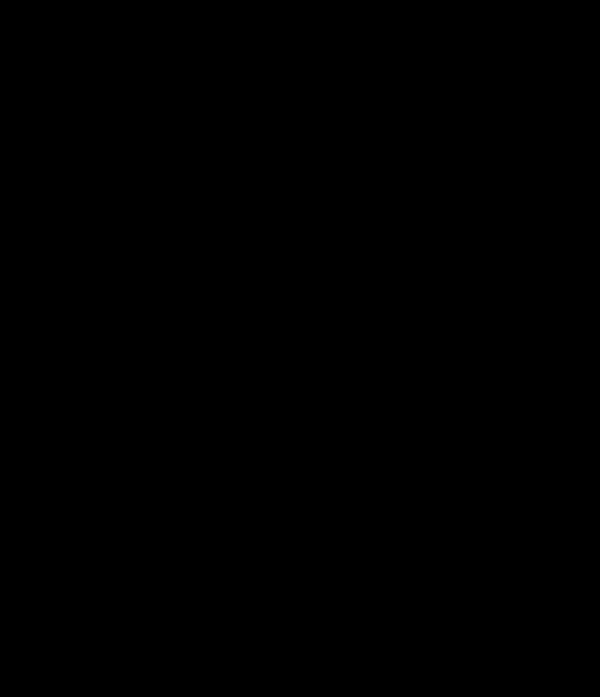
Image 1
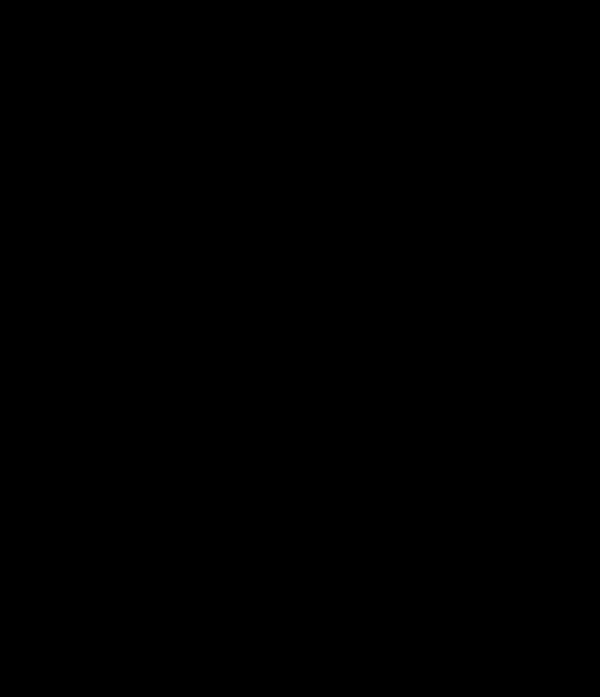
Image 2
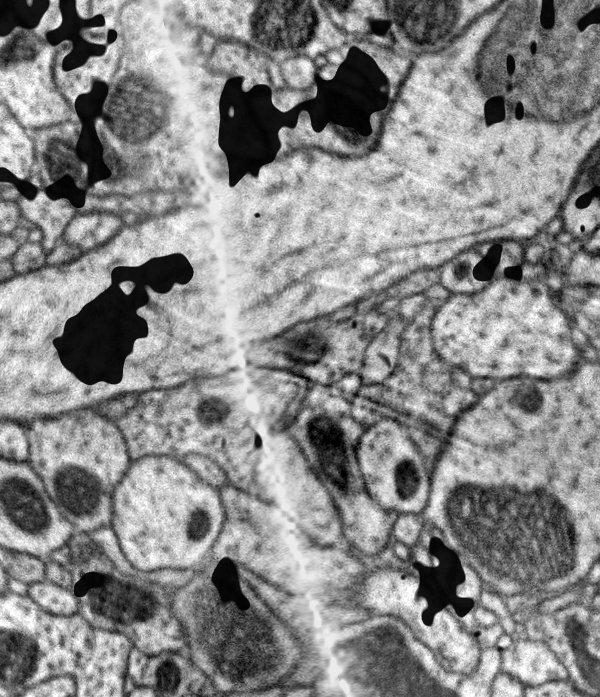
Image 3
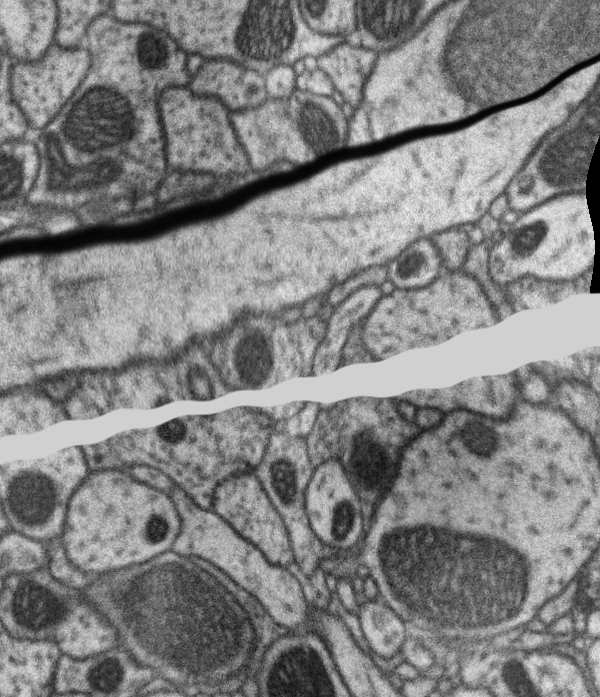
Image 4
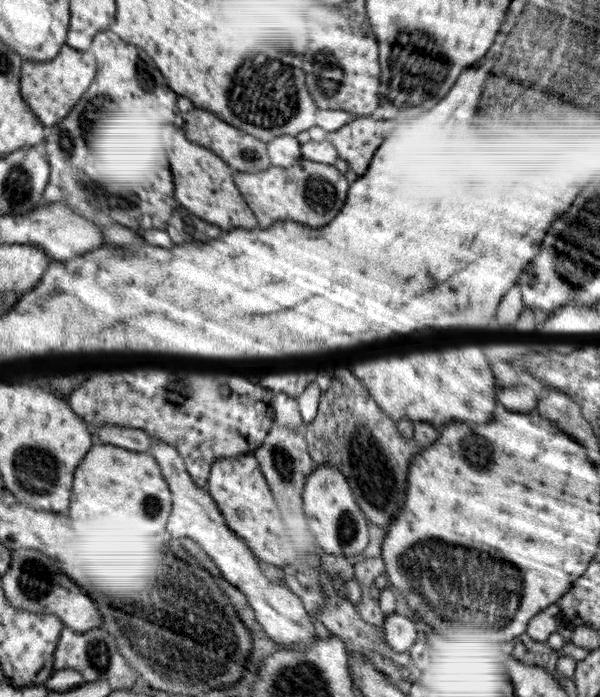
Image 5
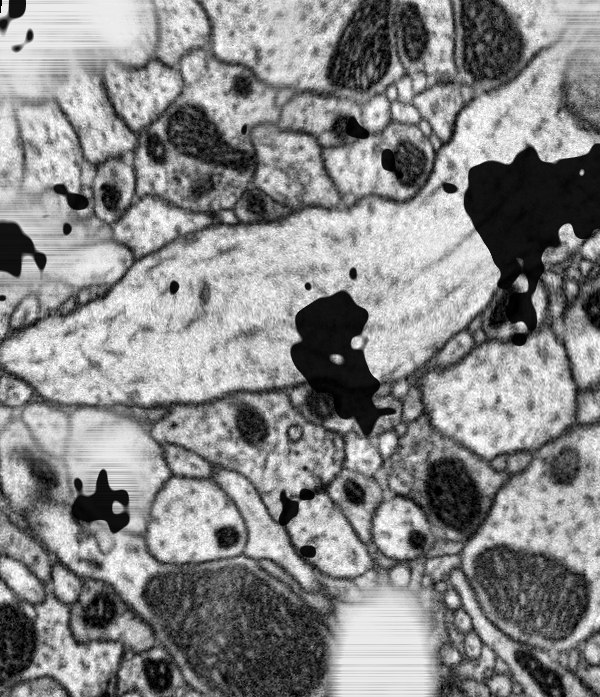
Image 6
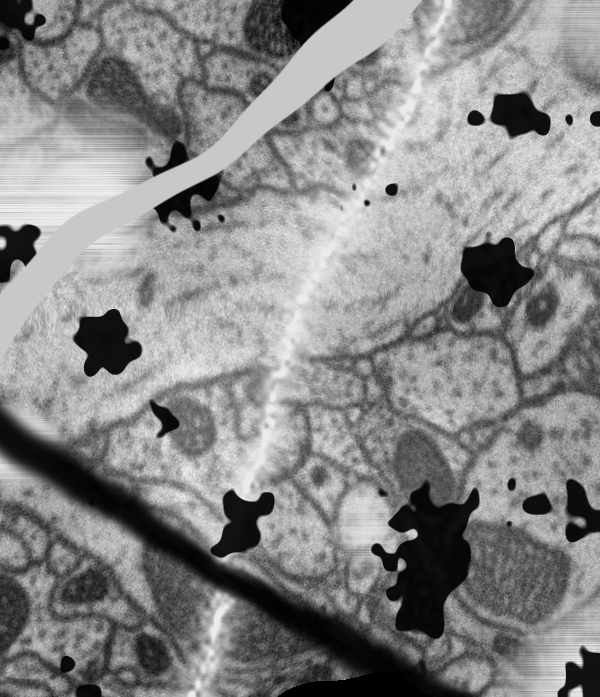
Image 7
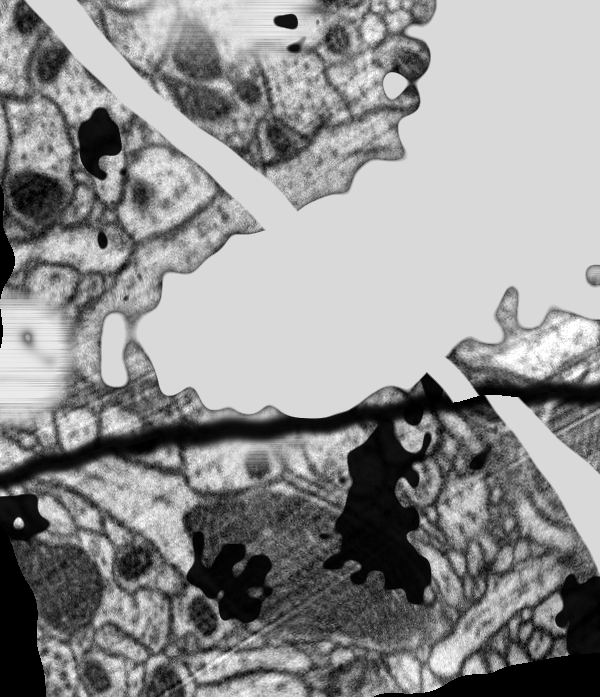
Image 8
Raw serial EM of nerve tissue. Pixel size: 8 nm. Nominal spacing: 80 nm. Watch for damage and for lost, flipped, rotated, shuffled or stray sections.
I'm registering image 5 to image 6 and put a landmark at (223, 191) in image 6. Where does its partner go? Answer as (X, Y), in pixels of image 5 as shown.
(148, 205)

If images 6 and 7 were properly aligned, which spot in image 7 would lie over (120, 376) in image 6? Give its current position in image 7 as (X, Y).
(66, 412)

